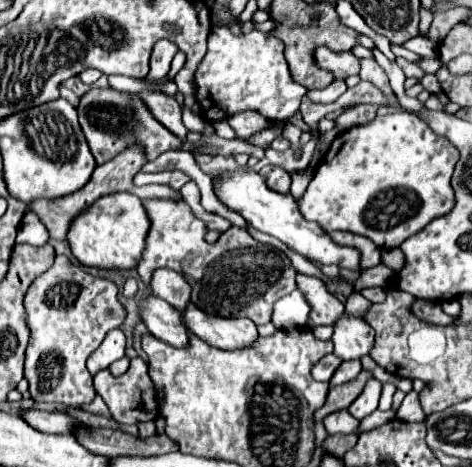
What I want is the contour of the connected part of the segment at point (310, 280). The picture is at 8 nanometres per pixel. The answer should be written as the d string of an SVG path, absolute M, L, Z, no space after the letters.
M298 273L296 283L310 305L310 319L306 323L310 329L318 325L332 325L338 319L338 315L342 315L342 301L338 301L320 279Z

